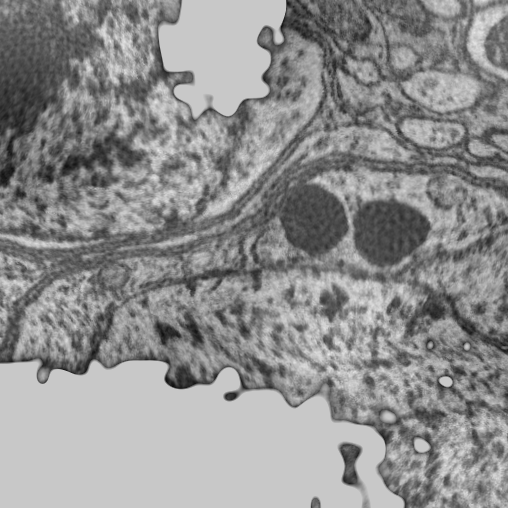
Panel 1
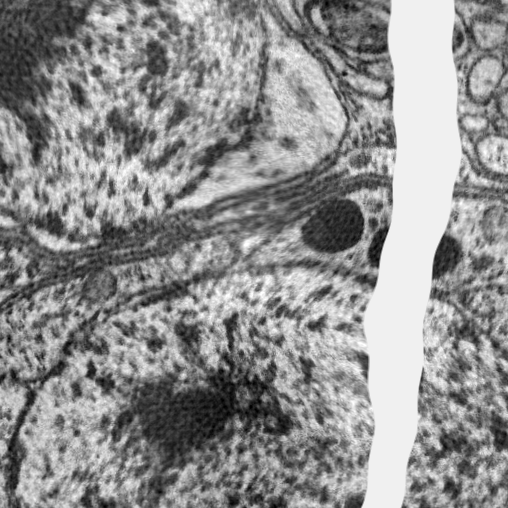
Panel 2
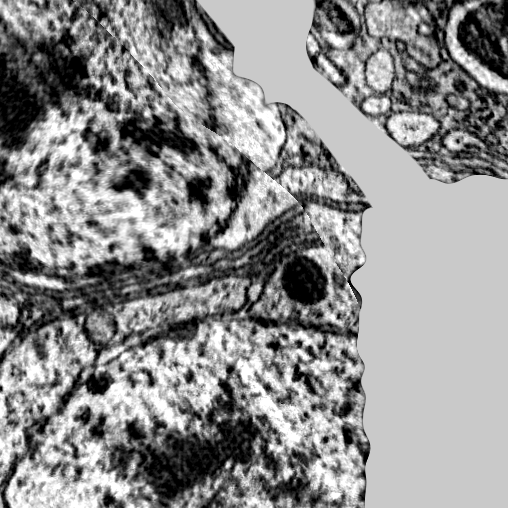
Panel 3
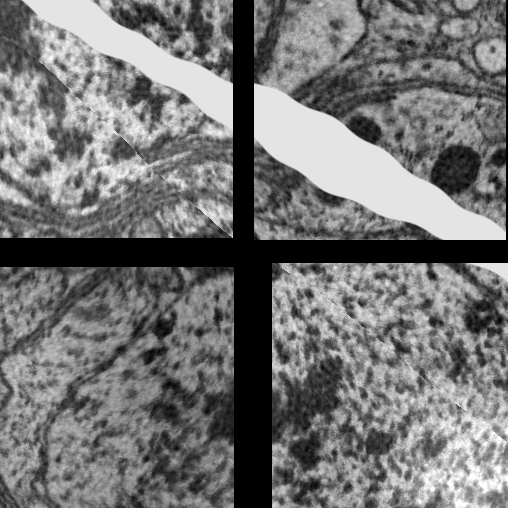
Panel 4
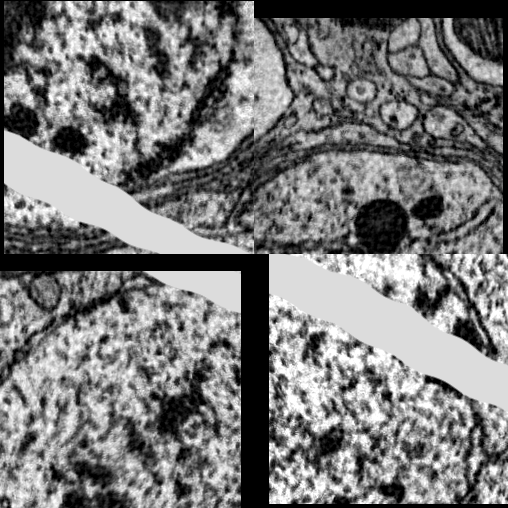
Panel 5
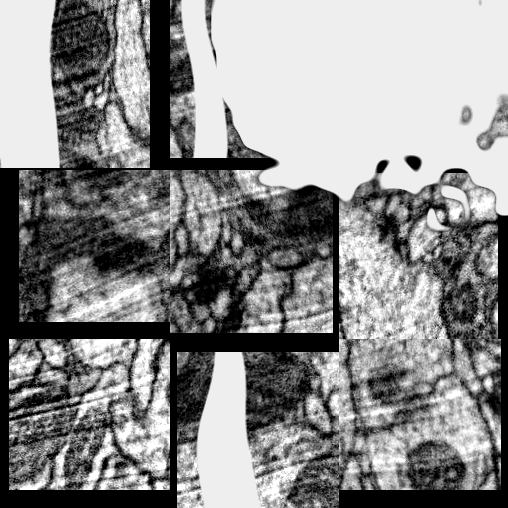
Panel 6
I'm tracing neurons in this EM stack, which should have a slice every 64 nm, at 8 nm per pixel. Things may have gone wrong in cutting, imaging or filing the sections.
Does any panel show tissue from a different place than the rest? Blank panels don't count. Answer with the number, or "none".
6

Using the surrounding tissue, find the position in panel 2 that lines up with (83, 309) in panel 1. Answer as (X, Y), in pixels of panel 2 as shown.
(54, 322)

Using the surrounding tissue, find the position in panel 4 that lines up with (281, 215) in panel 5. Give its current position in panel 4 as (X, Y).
(331, 210)

